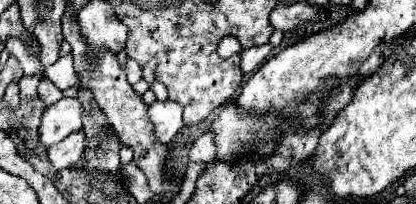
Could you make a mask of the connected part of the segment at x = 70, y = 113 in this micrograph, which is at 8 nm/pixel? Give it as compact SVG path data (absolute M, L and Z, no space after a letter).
M62 97L58 103L50 105L42 115L40 125L40 141L50 147L62 141L76 129L82 129L82 103L76 97Z

